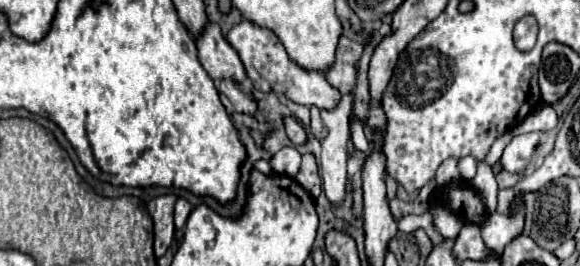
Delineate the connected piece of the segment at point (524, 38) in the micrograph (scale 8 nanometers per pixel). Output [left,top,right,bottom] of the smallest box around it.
[513,16,537,52]

